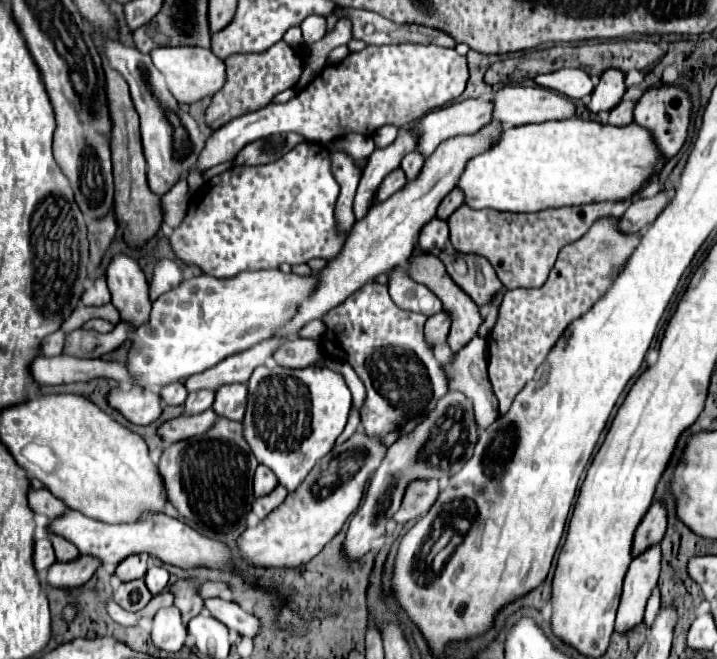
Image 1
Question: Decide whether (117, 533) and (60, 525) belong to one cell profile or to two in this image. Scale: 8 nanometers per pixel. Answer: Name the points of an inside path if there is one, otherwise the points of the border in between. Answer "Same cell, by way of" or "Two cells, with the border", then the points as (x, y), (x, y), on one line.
Same cell, by way of (89, 535)

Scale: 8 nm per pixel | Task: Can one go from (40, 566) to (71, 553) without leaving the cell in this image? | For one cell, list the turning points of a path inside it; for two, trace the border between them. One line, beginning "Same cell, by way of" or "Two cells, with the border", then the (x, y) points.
Two cells, with the border (49, 538), (54, 548), (56, 561)

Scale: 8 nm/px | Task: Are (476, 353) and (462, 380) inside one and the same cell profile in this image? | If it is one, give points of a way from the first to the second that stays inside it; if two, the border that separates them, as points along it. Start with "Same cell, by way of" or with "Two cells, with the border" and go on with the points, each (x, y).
Same cell, by way of (464, 363)

